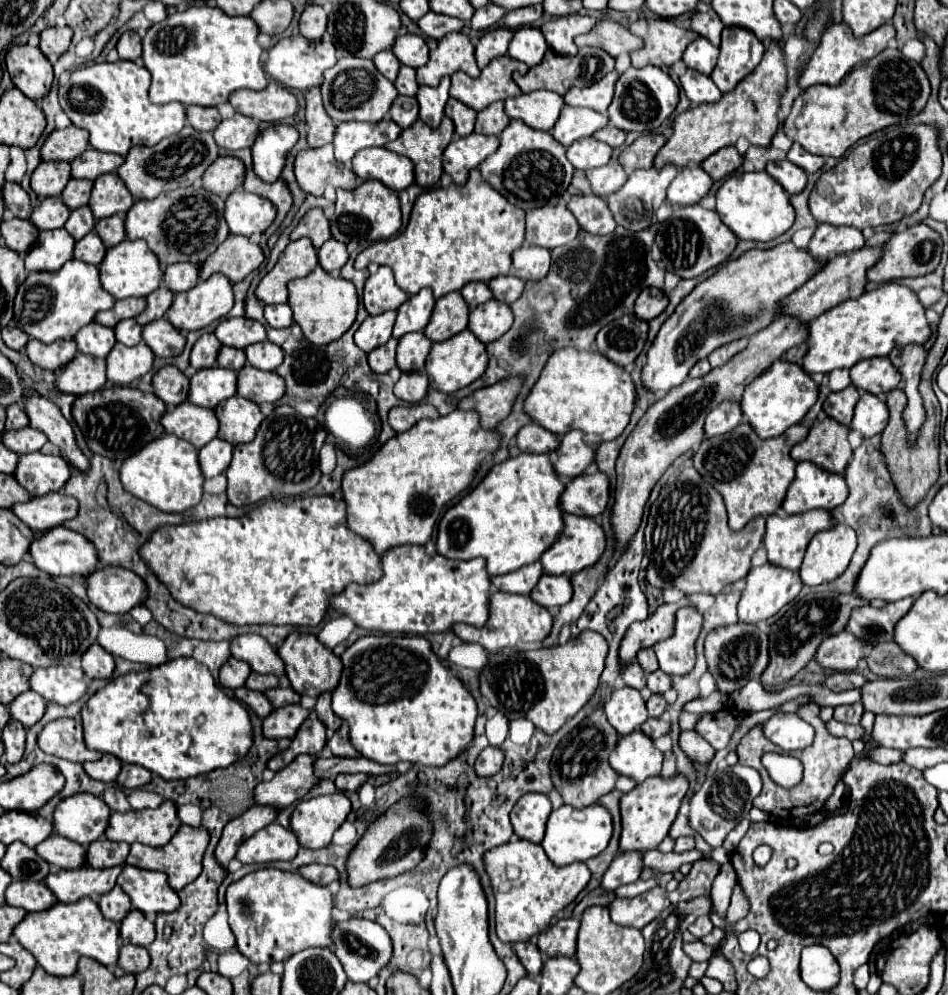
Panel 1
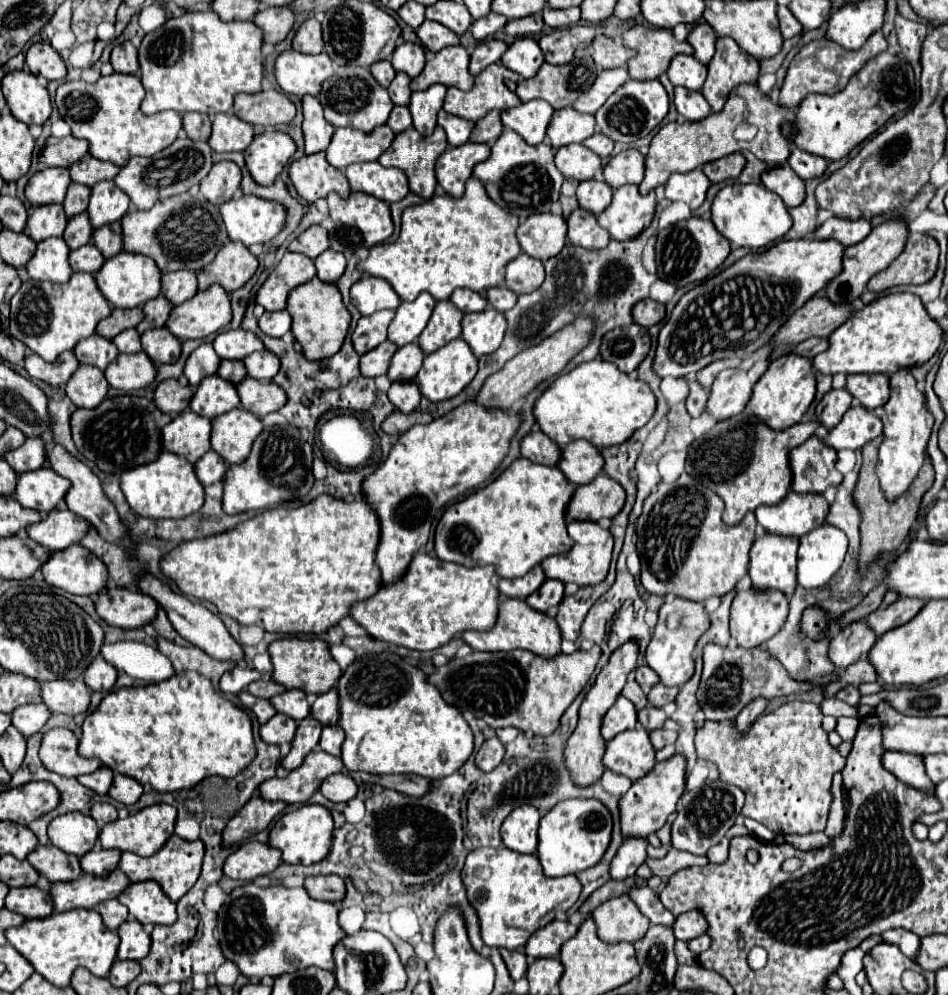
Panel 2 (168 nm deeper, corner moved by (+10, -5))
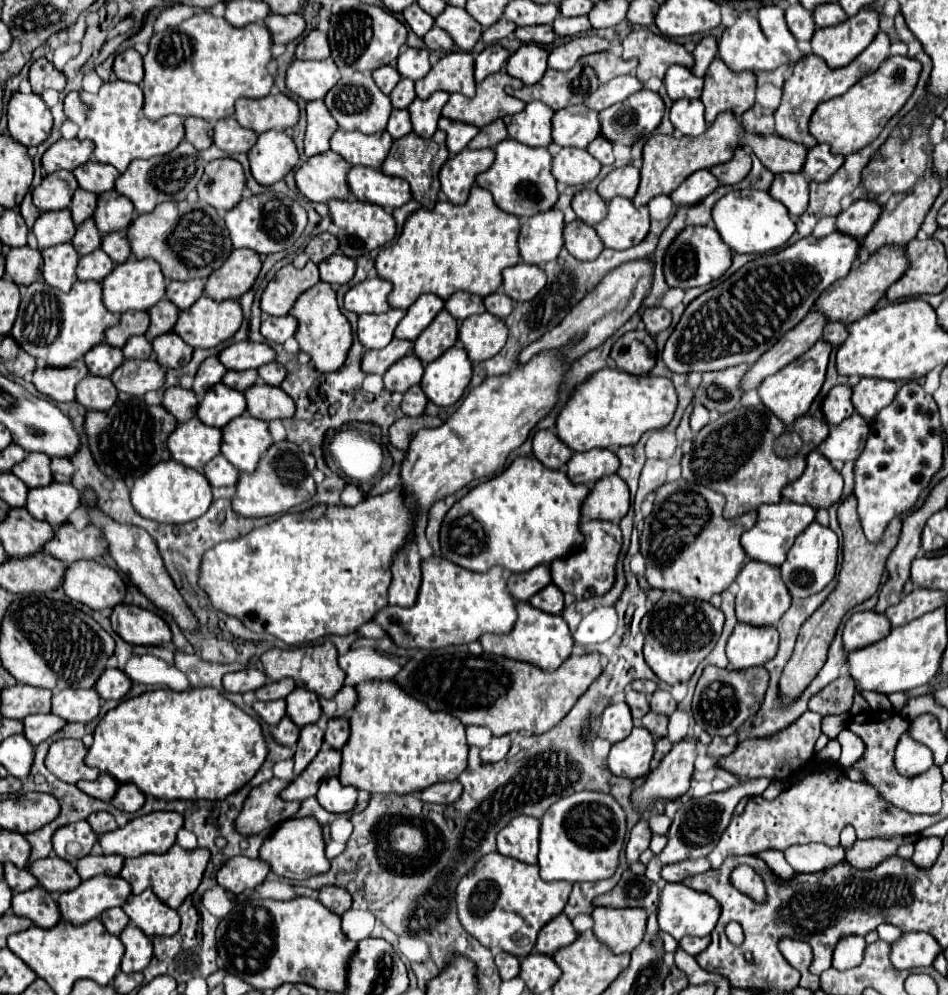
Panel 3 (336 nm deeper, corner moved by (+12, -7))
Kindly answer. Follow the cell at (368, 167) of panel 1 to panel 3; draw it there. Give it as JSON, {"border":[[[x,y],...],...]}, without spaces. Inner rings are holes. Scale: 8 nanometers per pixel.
{"border":[[[366,166],[350,168],[348,186],[358,200],[384,206],[386,210],[394,210],[412,198],[408,182]]]}

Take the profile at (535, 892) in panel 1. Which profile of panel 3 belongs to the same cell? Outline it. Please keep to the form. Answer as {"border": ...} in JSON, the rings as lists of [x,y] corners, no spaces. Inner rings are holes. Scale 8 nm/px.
{"border":[[[500,852],[482,856],[456,888],[458,916],[468,934],[486,948],[500,948],[516,958],[532,952],[542,926],[556,918],[572,892],[568,882],[544,882],[536,864],[526,864]]]}

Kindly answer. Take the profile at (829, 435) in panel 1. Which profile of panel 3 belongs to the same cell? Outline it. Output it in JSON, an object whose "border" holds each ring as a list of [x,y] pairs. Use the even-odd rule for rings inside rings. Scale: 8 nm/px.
{"border":[[[814,450],[806,458],[808,458],[806,470],[802,472],[802,476],[796,482],[790,482],[784,488],[784,498],[792,500],[796,504],[810,504],[812,508],[830,508],[842,496],[842,476],[840,476],[840,472],[836,472],[832,468],[828,458],[824,458],[820,452]]]}

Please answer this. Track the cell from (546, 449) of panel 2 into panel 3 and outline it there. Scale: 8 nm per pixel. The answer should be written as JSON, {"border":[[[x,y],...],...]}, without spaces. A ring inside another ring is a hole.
{"border":[[[538,430],[534,434],[532,452],[546,468],[562,468],[568,456],[572,456],[572,450],[552,430]]]}

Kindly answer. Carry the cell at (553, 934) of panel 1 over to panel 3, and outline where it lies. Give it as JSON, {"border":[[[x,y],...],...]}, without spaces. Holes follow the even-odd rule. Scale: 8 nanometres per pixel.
{"border":[[[566,914],[556,916],[550,924],[544,926],[544,930],[540,930],[538,940],[536,940],[536,952],[546,954],[546,956],[554,956],[556,950],[572,944],[576,940],[576,930],[572,926],[572,922],[566,918]]]}

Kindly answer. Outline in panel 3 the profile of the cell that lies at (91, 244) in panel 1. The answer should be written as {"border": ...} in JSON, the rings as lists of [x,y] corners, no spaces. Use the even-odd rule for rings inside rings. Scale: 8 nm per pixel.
{"border":[[[94,250],[86,256],[80,256],[78,260],[78,280],[96,280],[102,282],[104,276],[114,268],[114,262],[108,258],[108,254],[104,250]]]}

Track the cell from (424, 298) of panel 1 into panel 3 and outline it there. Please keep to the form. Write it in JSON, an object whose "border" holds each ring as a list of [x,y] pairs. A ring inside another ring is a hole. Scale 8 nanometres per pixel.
{"border":[[[424,294],[420,296],[406,312],[406,316],[400,320],[400,324],[394,330],[394,338],[400,340],[416,340],[420,332],[434,320],[434,316],[444,308],[444,300],[436,294]]]}

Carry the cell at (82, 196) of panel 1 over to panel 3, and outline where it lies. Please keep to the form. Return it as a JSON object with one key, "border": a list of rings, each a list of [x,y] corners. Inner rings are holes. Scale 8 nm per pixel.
{"border":[[[78,188],[74,192],[74,198],[72,198],[72,204],[70,204],[70,212],[72,212],[72,220],[76,226],[80,226],[86,218],[90,218],[96,210],[96,194],[92,192],[86,192],[82,188]]]}

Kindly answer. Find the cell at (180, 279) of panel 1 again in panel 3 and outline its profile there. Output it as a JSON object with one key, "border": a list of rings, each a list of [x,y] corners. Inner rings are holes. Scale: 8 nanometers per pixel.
{"border":[[[172,280],[166,288],[166,298],[178,306],[178,310],[190,308],[204,292],[204,282],[202,280]]]}

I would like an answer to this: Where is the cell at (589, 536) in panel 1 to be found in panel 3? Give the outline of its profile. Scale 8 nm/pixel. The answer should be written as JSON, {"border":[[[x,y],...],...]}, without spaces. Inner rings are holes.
{"border":[[[590,520],[580,524],[580,532],[584,534],[582,548],[570,558],[558,558],[550,564],[552,582],[562,590],[572,594],[574,598],[588,598],[596,594],[606,594],[614,584],[614,568],[618,560],[618,552],[622,546],[622,532],[616,522]]]}

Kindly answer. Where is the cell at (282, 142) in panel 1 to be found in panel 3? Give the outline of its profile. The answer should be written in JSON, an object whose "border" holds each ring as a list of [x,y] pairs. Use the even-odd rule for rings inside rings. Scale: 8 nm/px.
{"border":[[[268,130],[258,136],[258,142],[248,152],[248,160],[254,180],[262,186],[272,186],[294,168],[298,152],[288,134]]]}

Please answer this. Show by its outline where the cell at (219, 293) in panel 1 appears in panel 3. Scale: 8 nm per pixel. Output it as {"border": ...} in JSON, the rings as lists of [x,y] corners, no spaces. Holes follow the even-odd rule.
{"border":[[[202,294],[192,308],[180,312],[174,332],[192,348],[212,348],[236,334],[242,322],[238,300],[212,300]]]}

